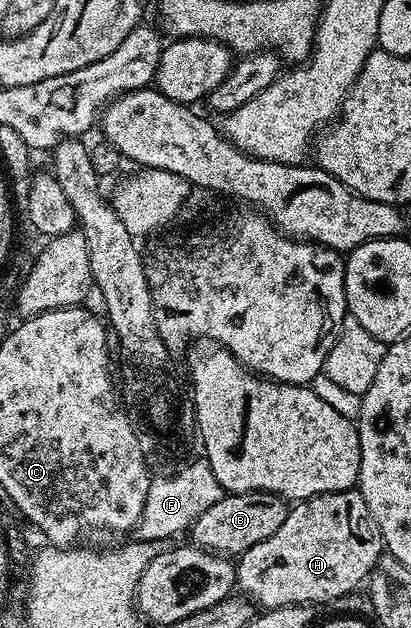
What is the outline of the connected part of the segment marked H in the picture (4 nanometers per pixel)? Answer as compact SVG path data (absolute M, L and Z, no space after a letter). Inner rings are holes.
M357 489L314 495L295 502L286 512L284 525L280 525L272 537L260 541L260 545L252 545L252 549L245 551L237 560L236 587L245 598L262 609L301 603L330 603L333 599L344 598L361 583L363 586L383 553L380 525L376 525L376 517L372 517L368 501L364 501Z

